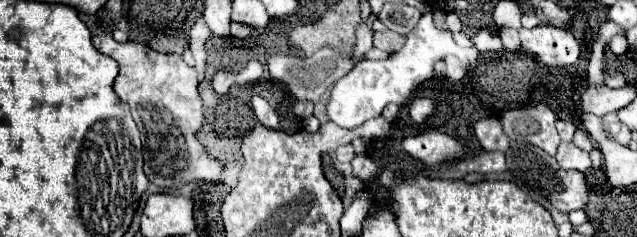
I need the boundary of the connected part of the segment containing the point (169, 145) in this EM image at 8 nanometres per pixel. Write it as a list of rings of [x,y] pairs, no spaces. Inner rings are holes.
[[[109,32],[95,36],[93,46],[119,62],[115,92],[123,102],[129,104],[131,114],[141,130],[147,178],[161,188],[179,188],[195,180],[221,178],[223,164],[207,154],[195,134],[205,120],[203,102],[197,92],[197,70],[185,64],[179,54],[161,54],[141,42],[119,44]],[[153,124],[157,124],[157,128],[153,128]]]

